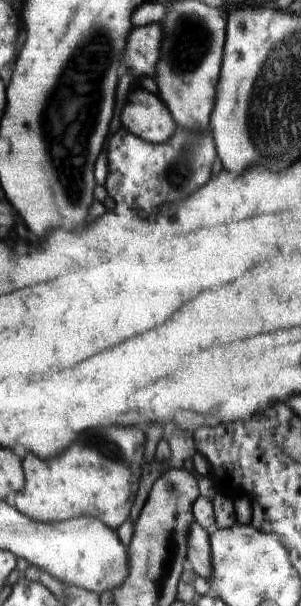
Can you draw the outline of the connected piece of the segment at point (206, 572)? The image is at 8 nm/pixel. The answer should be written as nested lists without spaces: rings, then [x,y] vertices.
[[[192,522],[189,527],[189,538],[188,538],[188,552],[187,552],[187,563],[192,565],[194,572],[205,578],[209,582],[209,578],[211,575],[212,568],[212,560],[211,560],[211,544],[210,544],[210,536],[207,529],[205,529],[201,524],[196,522]]]

